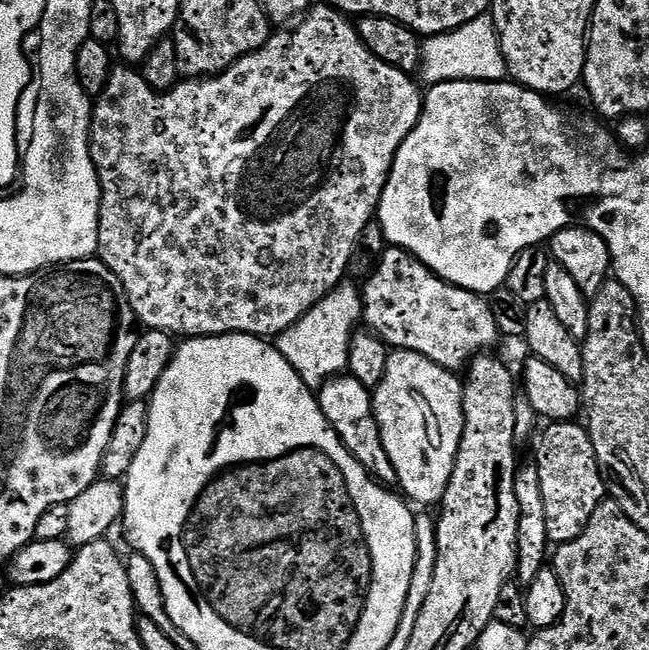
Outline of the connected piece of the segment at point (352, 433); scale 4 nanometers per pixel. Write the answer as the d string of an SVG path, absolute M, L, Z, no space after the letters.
M341 374L333 376L320 387L318 399L322 414L326 414L330 426L338 434L338 438L346 446L346 450L350 450L350 454L368 471L368 475L385 486L395 485L394 466L390 462L390 454L386 454L386 450L382 446L378 422L372 409L370 389L362 386L362 382L355 380L351 374Z

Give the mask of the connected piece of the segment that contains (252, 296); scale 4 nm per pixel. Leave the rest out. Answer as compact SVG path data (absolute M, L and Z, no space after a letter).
M313 7L291 30L277 32L280 32L277 36L269 35L261 48L234 62L220 75L188 78L168 92L152 89L135 67L113 67L106 90L95 97L90 154L100 179L98 259L122 282L137 321L145 329L180 335L180 338L227 336L233 332L278 337L342 283L352 251L358 248L366 226L377 215L396 152L420 117L422 92L416 89L417 81L409 73L370 54L356 33L355 23L334 8Z

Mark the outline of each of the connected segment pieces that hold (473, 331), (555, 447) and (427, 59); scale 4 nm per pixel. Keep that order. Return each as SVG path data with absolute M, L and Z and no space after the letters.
M385 247L379 260L380 265L373 270L372 277L368 280L368 285L363 285L362 288L362 320L371 331L375 332L376 335L388 345L389 349L402 352L417 352L426 358L430 358L430 362L434 362L438 366L448 369L449 372L459 373L461 370L467 369L468 365L472 363L472 357L487 353L489 349L491 349L488 347L490 347L495 340L498 340L492 305L483 295L475 292L467 292L464 288L458 288L455 284L448 283L448 281L443 280L442 277L429 270L420 260L408 252L405 252L402 248Z
M552 422L540 436L542 498L546 502L546 534L553 545L559 546L578 538L590 522L590 514L606 499L604 476L594 454L594 442L587 427L580 422Z
M491 15L479 16L454 30L427 37L422 44L418 76L428 86L451 80L503 81L508 76L508 63L504 61L496 24Z

